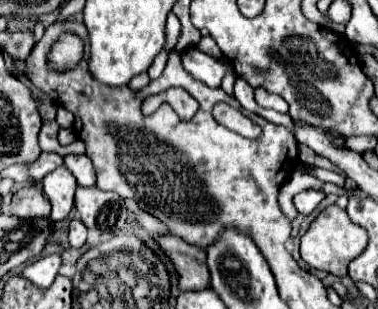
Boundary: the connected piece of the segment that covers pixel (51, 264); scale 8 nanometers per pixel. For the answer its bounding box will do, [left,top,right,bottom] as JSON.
[22,255,62,287]

